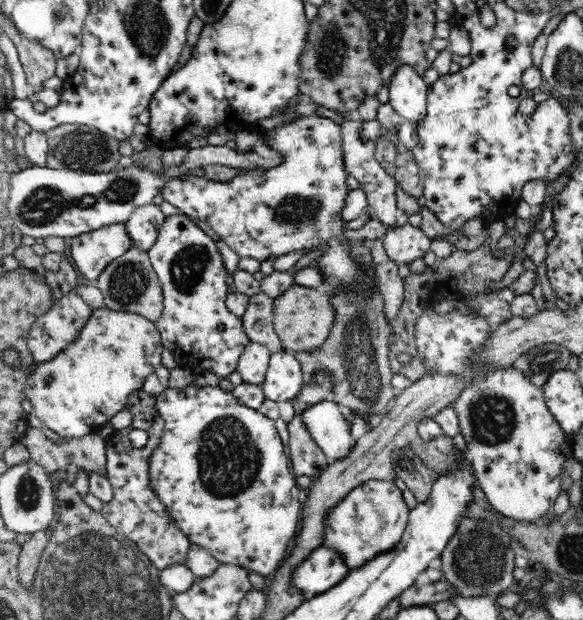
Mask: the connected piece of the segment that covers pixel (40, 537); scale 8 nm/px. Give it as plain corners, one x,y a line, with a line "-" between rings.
40,530
32,534
28,541
21,546
19,554
19,578
24,587
32,587
36,580
37,570
41,561
42,553
50,540
45,530

